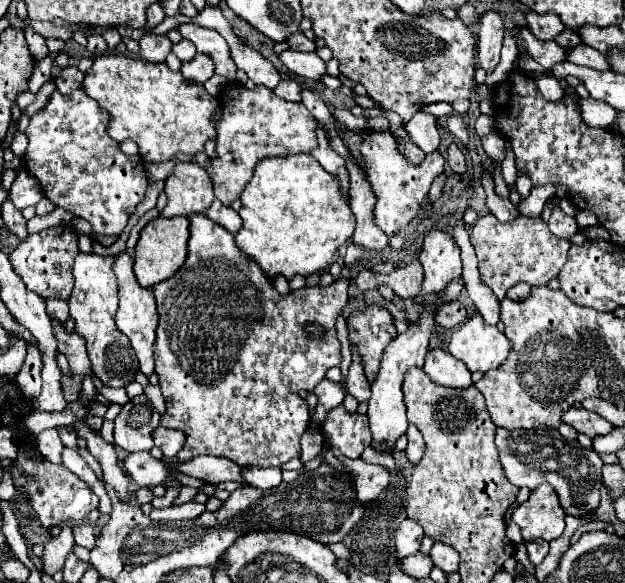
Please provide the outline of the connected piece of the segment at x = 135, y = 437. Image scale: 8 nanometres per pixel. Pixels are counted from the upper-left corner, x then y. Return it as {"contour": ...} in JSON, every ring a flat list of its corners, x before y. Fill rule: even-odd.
{"contour":[[136,395,130,399,122,413,114,421,114,441,126,451,150,451,152,429,160,423,160,413,154,409,146,395]]}

